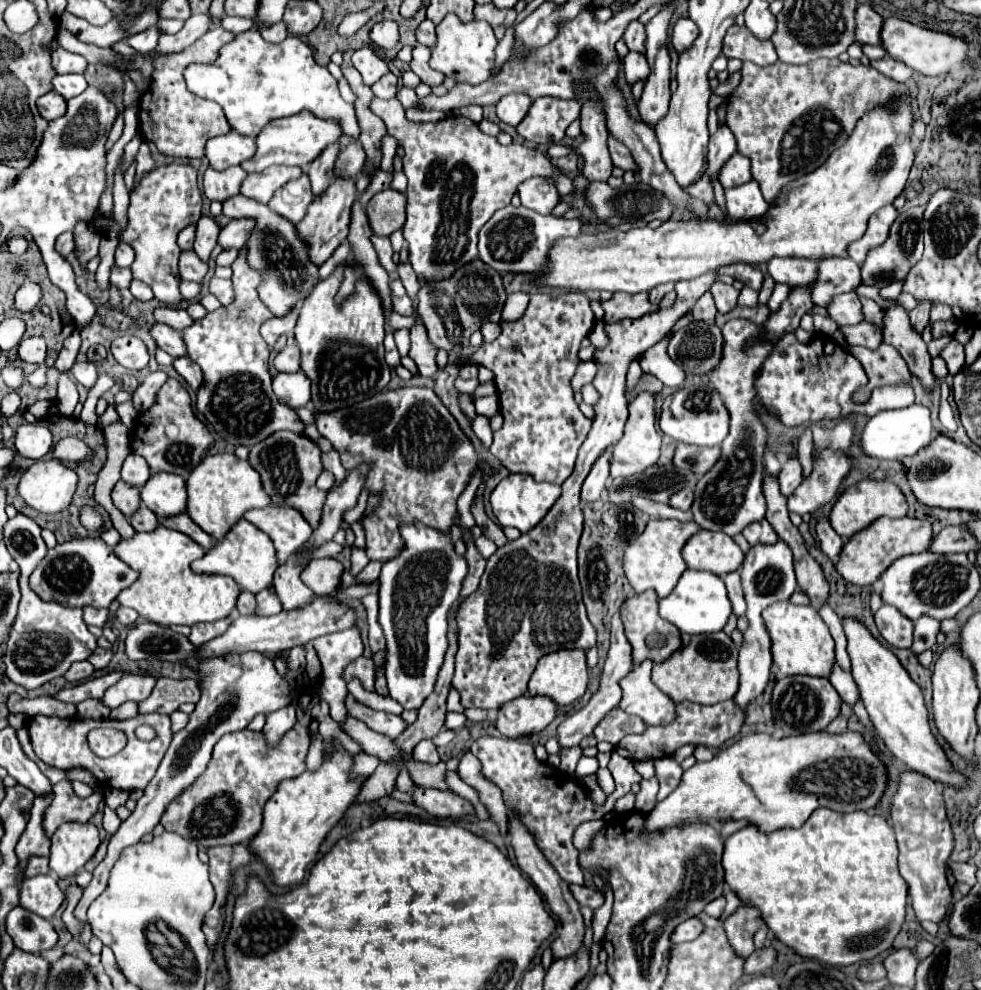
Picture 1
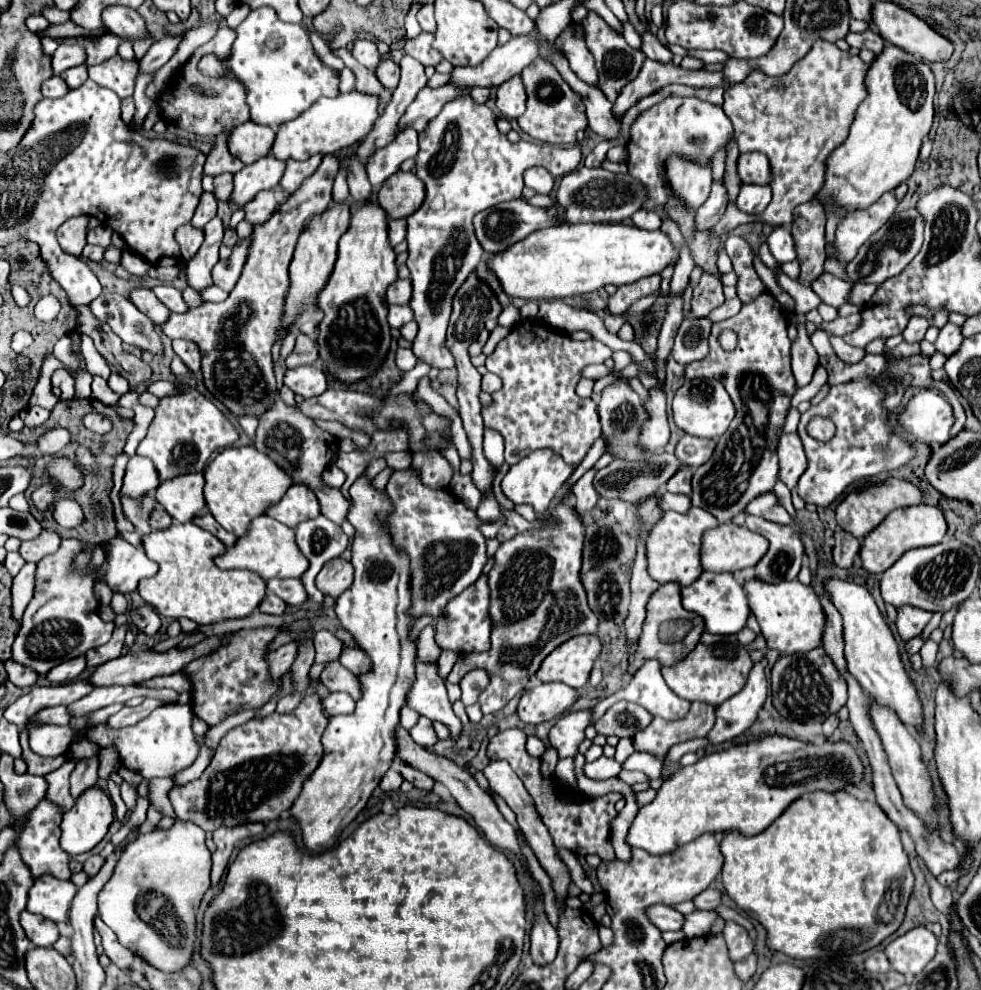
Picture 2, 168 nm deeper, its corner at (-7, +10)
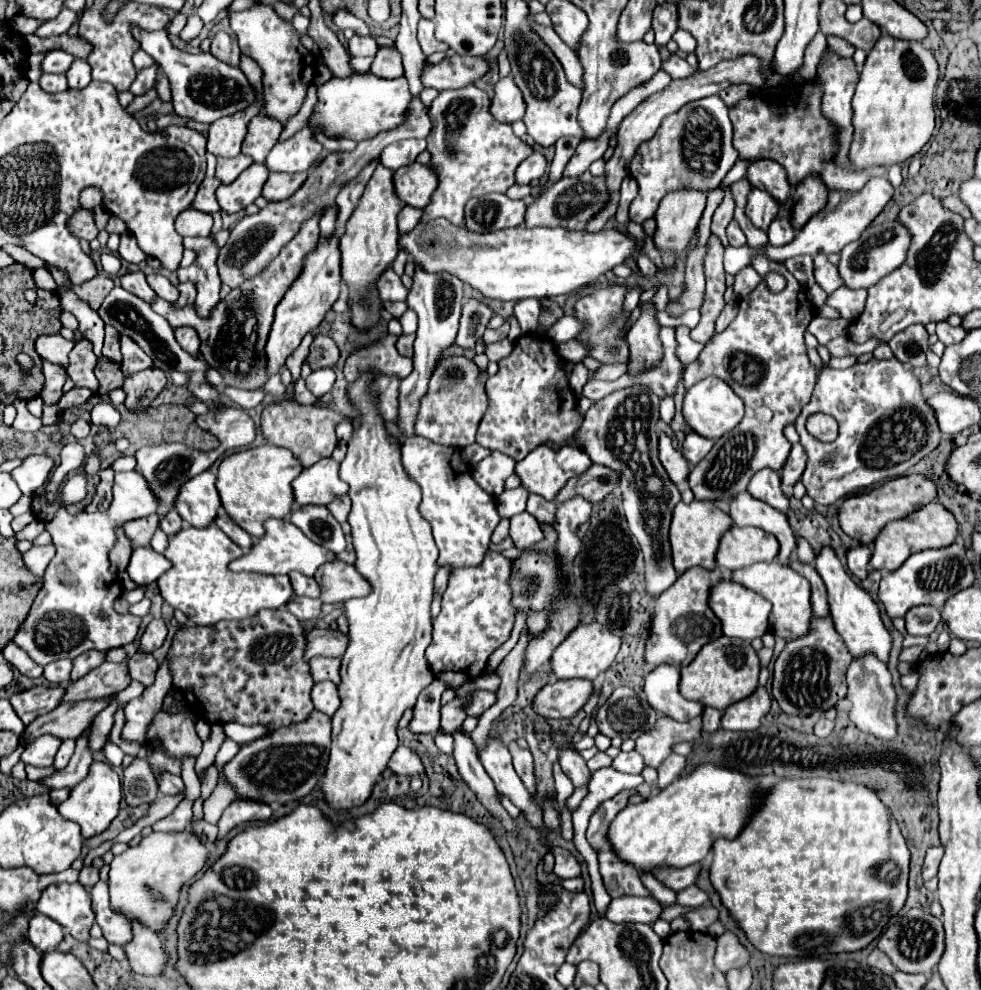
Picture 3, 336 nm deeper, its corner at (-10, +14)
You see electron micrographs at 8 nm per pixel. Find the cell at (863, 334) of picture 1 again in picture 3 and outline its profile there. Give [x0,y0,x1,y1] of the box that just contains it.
[808,316,850,344]

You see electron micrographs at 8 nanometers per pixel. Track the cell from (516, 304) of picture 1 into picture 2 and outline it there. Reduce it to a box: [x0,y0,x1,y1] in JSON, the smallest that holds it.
[497,306,519,330]

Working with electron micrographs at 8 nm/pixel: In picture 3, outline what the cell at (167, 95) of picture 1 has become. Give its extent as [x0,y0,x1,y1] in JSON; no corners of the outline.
[210,30,240,68]

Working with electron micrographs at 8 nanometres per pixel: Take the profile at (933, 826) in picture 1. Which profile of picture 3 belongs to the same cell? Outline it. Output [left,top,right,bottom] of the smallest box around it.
[848,656,898,740]

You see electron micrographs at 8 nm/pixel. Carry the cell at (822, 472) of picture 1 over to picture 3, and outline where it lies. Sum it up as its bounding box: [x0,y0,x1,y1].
[796,358,940,506]

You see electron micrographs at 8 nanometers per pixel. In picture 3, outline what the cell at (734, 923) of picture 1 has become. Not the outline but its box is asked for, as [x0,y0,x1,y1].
[716,930,750,972]

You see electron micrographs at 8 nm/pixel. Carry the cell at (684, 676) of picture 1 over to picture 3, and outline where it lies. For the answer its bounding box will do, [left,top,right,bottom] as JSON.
[680,636,760,710]

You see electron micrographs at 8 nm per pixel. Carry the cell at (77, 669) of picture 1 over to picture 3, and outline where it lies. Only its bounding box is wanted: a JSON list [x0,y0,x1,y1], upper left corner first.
[44,660,72,686]

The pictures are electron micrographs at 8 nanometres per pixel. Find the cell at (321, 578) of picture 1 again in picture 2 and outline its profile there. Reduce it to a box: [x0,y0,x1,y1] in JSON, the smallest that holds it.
[317,558,353,598]

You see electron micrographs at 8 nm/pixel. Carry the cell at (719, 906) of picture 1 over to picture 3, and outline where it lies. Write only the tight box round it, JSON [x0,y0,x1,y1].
[676,884,708,908]

